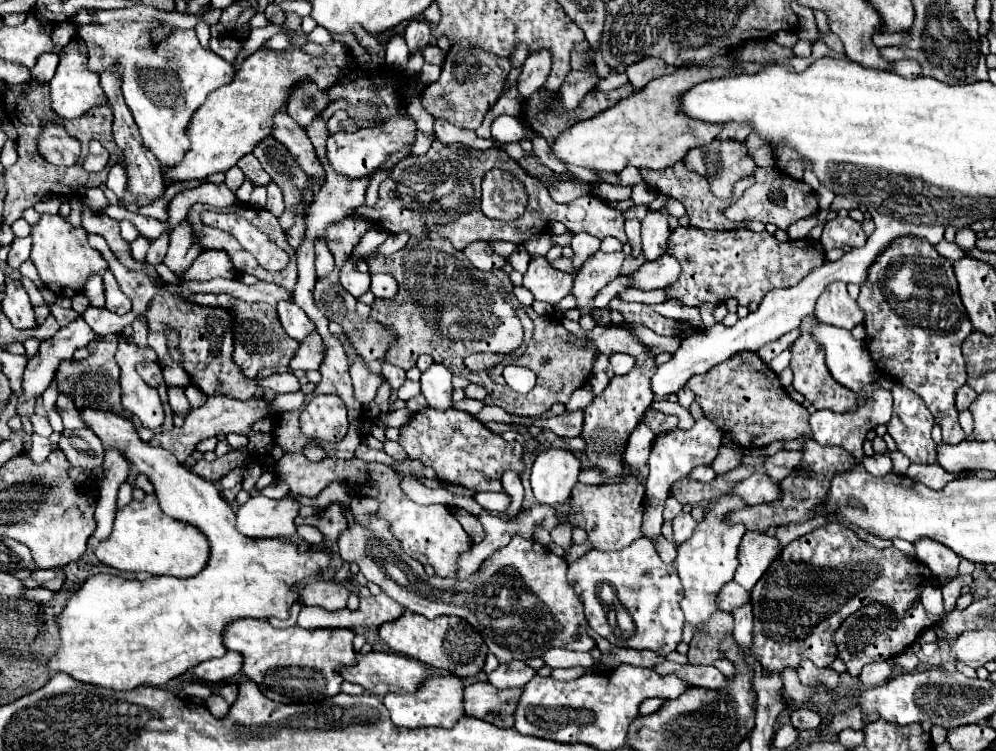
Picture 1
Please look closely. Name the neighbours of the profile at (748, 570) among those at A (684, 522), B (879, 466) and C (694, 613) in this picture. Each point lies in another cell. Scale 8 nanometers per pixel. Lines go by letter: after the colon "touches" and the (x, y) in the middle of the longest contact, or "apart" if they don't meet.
A: apart
B: apart
C: touches (737, 556)

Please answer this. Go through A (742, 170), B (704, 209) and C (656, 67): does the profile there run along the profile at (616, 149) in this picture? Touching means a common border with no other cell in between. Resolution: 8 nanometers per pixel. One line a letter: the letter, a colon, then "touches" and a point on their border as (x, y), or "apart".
A: touches (697, 147)
B: touches (661, 169)
C: touches (654, 79)

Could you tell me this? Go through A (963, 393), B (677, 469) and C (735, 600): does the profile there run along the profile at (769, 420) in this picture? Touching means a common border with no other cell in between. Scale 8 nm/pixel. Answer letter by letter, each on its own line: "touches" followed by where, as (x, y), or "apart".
A: apart
B: touches (714, 423)
C: apart

